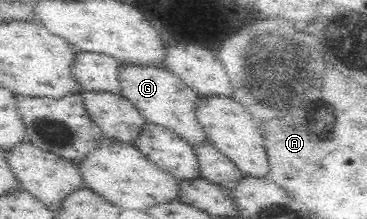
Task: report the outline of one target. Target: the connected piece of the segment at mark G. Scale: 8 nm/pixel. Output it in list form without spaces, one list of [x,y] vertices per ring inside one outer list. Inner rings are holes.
[[[119,65],[120,93],[139,110],[145,121],[165,126],[192,144],[204,142],[205,132],[199,122],[194,121],[193,105],[199,98],[194,90],[183,83],[183,80],[169,73],[163,65]]]

